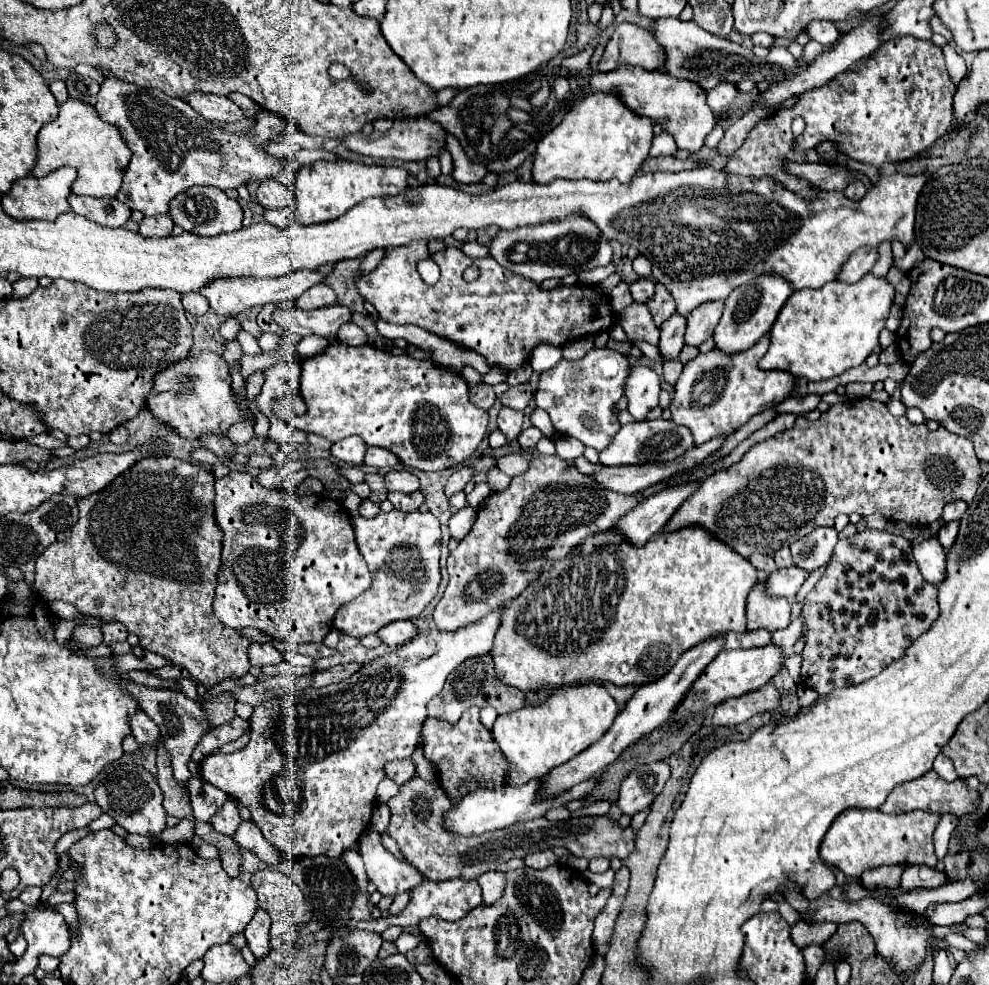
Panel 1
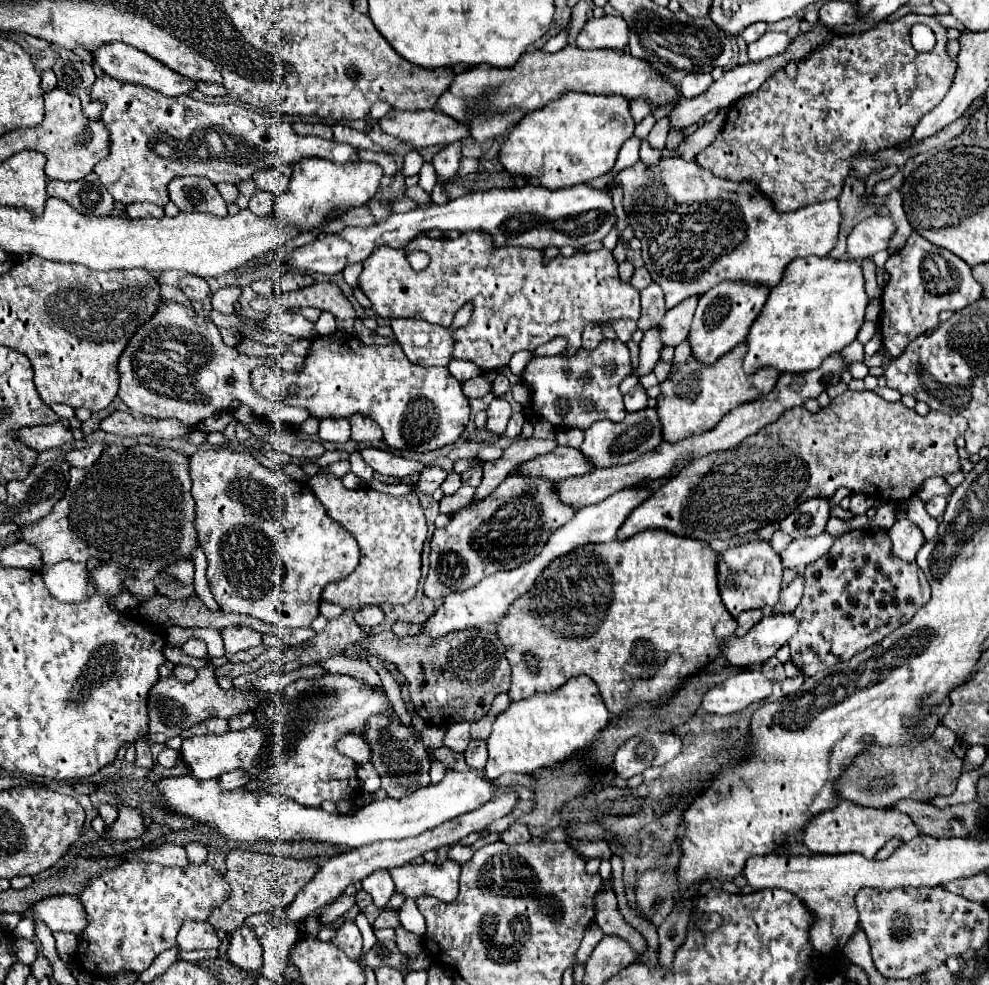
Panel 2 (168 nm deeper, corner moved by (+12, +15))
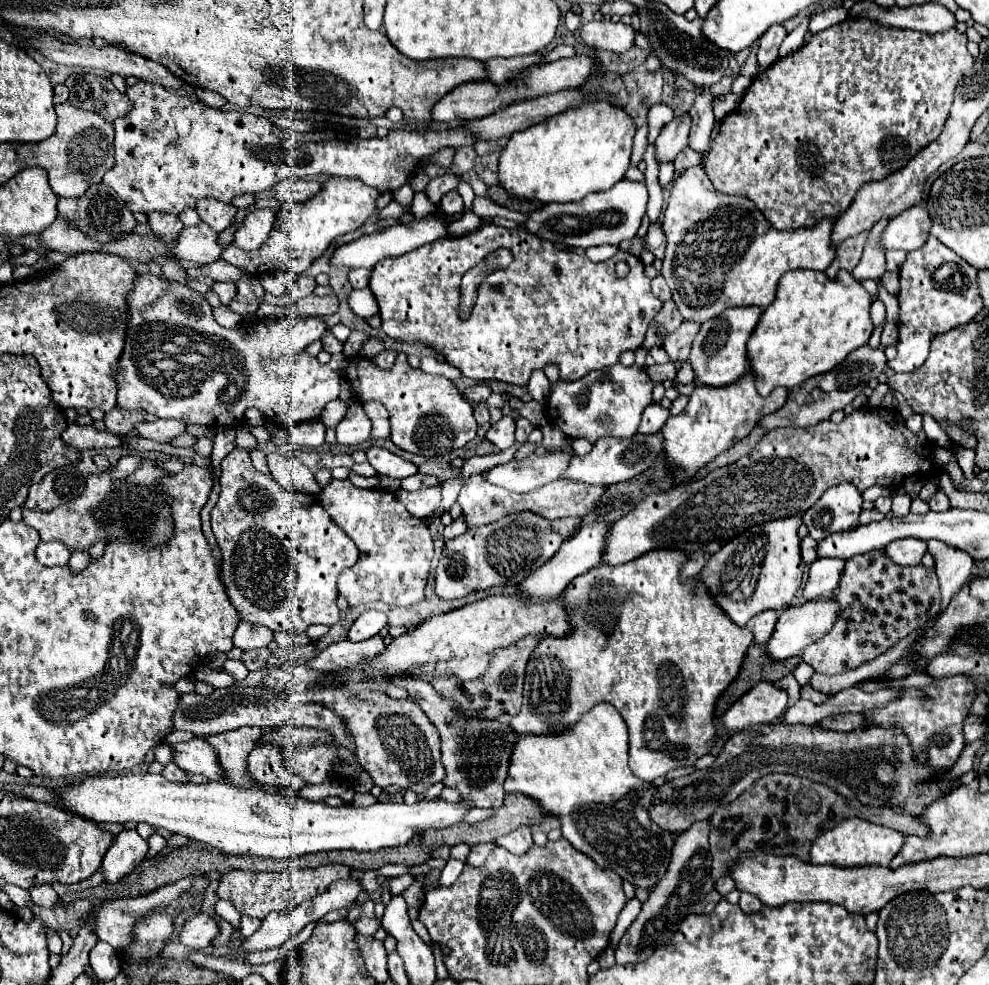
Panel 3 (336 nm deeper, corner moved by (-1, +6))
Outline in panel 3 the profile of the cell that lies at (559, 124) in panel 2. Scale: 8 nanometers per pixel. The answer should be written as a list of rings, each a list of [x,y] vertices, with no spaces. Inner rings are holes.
[[[607,101],[585,103],[575,111],[513,133],[499,157],[499,183],[519,199],[537,199],[541,203],[581,201],[587,193],[611,189],[623,179],[635,131],[633,119],[621,107]]]

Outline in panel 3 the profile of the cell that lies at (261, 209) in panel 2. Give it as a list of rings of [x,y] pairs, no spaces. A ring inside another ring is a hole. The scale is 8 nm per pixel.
[[[253,209],[243,219],[241,229],[235,231],[233,243],[245,251],[259,249],[259,245],[263,245],[263,241],[267,239],[273,223],[275,223],[275,211],[273,209]]]

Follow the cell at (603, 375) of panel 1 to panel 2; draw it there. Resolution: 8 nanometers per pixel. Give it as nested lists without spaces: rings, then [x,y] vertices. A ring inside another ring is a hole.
[[[602,340],[594,350],[580,348],[576,354],[536,356],[522,372],[522,382],[532,392],[534,410],[556,428],[586,430],[598,420],[620,422],[626,416],[618,384],[632,372],[630,352],[624,342]]]

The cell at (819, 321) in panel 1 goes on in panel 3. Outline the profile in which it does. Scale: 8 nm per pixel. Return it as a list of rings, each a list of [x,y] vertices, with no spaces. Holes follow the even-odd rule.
[[[817,271],[785,273],[775,301],[763,309],[747,341],[749,369],[755,375],[759,395],[767,397],[775,387],[799,387],[809,377],[835,369],[851,351],[865,345],[873,331],[869,305],[871,295],[849,271],[839,271],[835,281]]]

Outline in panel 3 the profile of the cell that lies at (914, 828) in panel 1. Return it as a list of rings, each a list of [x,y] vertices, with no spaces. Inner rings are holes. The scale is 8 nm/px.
[[[851,817],[851,819],[835,825],[835,829],[821,833],[815,839],[815,843],[811,845],[809,857],[811,857],[813,865],[829,863],[829,865],[837,865],[837,867],[865,867],[865,865],[887,867],[889,861],[899,853],[903,841],[905,841],[905,835],[899,831],[893,831],[889,827],[879,827],[879,825],[863,821],[859,817]]]

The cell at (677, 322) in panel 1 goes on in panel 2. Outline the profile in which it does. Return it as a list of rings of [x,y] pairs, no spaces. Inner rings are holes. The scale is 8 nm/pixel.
[[[654,326],[654,328],[650,328],[650,330],[644,332],[644,338],[640,342],[640,366],[638,366],[640,376],[652,372],[656,360],[660,358],[662,346],[664,344],[662,344],[662,340],[658,336],[658,326]]]

